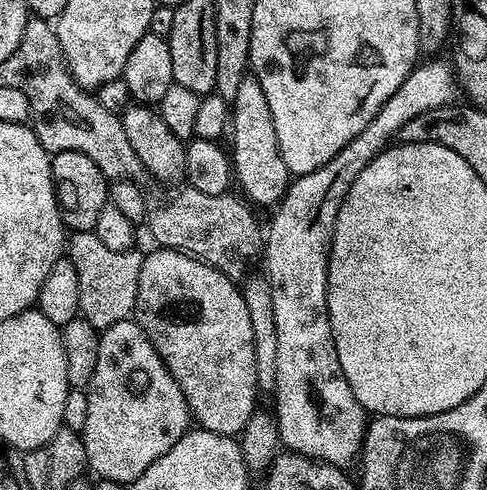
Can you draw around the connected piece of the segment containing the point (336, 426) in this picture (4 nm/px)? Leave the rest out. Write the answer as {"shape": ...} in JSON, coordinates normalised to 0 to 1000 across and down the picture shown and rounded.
{"shape":[[[875,122],[844,143],[842,153],[797,196],[797,204],[756,245],[756,261],[739,269],[674,335],[649,343],[649,351],[614,355],[587,384],[587,398],[569,414],[561,431],[563,447],[554,453],[554,471],[542,478],[542,527],[546,518],[546,551],[542,563],[554,573],[559,588],[559,645],[567,645],[567,767],[563,769],[563,829],[559,843],[571,857],[571,880],[579,892],[577,908],[589,920],[643,935],[647,943],[678,943],[686,951],[708,953],[737,933],[743,904],[752,900],[756,847],[743,827],[723,808],[723,792],[715,792],[715,776],[706,776],[706,759],[698,751],[698,735],[690,727],[690,702],[682,694],[682,661],[674,653],[674,612],[669,610],[669,573],[674,571],[674,531],[678,500],[686,480],[690,441],[698,433],[698,416],[706,416],[706,400],[715,400],[715,384],[723,384],[723,367],[756,343],[756,335],[776,312],[791,306],[797,292],[838,245],[852,243],[862,231],[885,229],[906,216],[926,214],[934,206],[936,161],[930,141],[903,122]]]}

